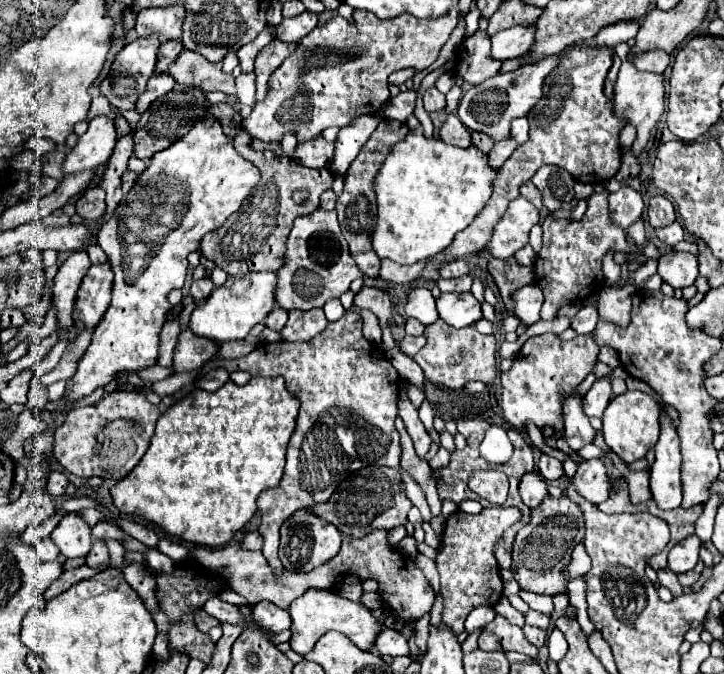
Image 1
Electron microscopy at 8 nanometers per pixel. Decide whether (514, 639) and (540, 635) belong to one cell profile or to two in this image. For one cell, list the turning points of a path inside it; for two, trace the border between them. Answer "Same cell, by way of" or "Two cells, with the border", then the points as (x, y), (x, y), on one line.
Two cells, with the border (522, 629), (523, 633), (525, 634), (525, 637), (529, 640), (529, 643), (532, 643), (536, 648), (539, 648)

